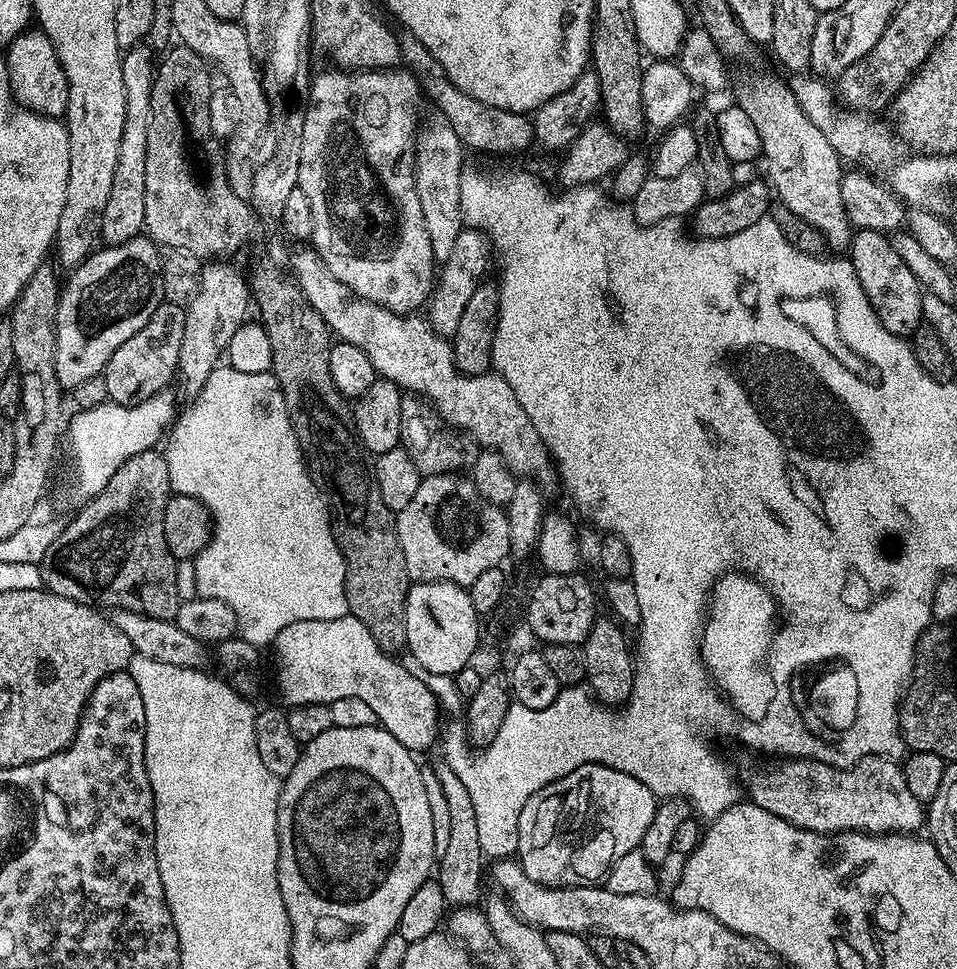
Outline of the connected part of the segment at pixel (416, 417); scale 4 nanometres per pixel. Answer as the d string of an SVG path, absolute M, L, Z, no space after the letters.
M415 394L402 395L400 443L410 454L410 458L414 458L414 466L418 466L421 477L437 476L447 472L467 473L474 466L481 451L468 433L446 423L423 396Z

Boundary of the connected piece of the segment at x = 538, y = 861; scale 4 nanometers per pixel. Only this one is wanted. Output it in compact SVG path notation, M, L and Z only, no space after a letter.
M587 764L570 774L557 776L555 782L535 792L526 802L526 806L522 806L522 814L518 818L518 846L516 847L518 863L530 879L539 884L544 884L548 888L582 888L595 885L607 877L608 871L619 856L627 852L635 852L643 845L646 828L650 826L650 822L654 819L657 805L657 796L645 784L638 782L638 778L630 778L630 774L622 774L618 770L607 768L604 764Z

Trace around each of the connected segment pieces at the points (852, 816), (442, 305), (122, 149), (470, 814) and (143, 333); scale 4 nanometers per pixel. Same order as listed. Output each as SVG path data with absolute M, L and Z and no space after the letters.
M883 754L860 756L847 766L837 766L832 762L820 760L804 760L792 758L781 768L768 772L765 776L756 776L749 786L751 803L762 806L762 810L770 810L778 818L811 832L866 832L869 834L912 834L916 827L926 820L925 805L914 794L910 794L910 786L906 786L904 769L895 759Z
M471 226L465 227L458 234L458 238L454 238L454 250L450 250L450 258L442 262L426 305L428 325L439 336L451 338L456 333L458 322L466 310L466 302L470 302L474 290L478 290L478 286L485 279L484 271L488 268L488 259L493 259L493 256L488 237Z
M141 42L121 55L122 86L126 86L126 126L122 126L122 143L118 146L118 166L114 166L114 186L100 223L100 240L105 245L121 244L141 235L146 218L146 142L152 117L152 81L154 53Z
M446 763L437 764L434 771L442 786L442 794L446 797L446 807L450 813L450 839L446 851L438 858L438 879L442 886L445 905L453 909L470 908L481 903L480 871L486 863L482 845L478 843L478 822L474 819L474 802L470 799L466 785L458 779L458 774L454 774L454 770L450 770Z
M163 303L150 314L150 322L134 334L134 338L126 338L114 354L110 354L110 362L106 362L103 370L106 382L106 394L113 404L121 404L129 408L135 404L146 402L154 394L165 391L168 384L173 383L177 375L178 350L182 346L182 330L186 326L185 309L178 304Z

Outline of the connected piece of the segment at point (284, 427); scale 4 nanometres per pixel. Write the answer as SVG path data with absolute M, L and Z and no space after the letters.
M217 366L206 378L206 384L202 390L191 397L188 409L179 413L174 427L171 429L168 440L168 473L172 483L173 493L177 496L189 496L198 498L202 506L212 516L212 537L208 539L208 545L201 550L194 561L196 565L196 577L198 578L198 593L203 599L216 598L218 602L226 602L230 610L236 615L238 636L248 643L257 646L271 645L276 635L286 626L294 622L310 622L311 620L333 620L349 615L348 603L346 602L346 562L344 553L336 544L332 533L332 523L328 517L328 507L324 504L324 493L312 480L308 472L308 465L304 462L304 455L300 449L298 438L292 429L290 414L286 414L286 402L282 398L282 390L278 386L275 376L271 371L262 373L243 373L229 366Z

